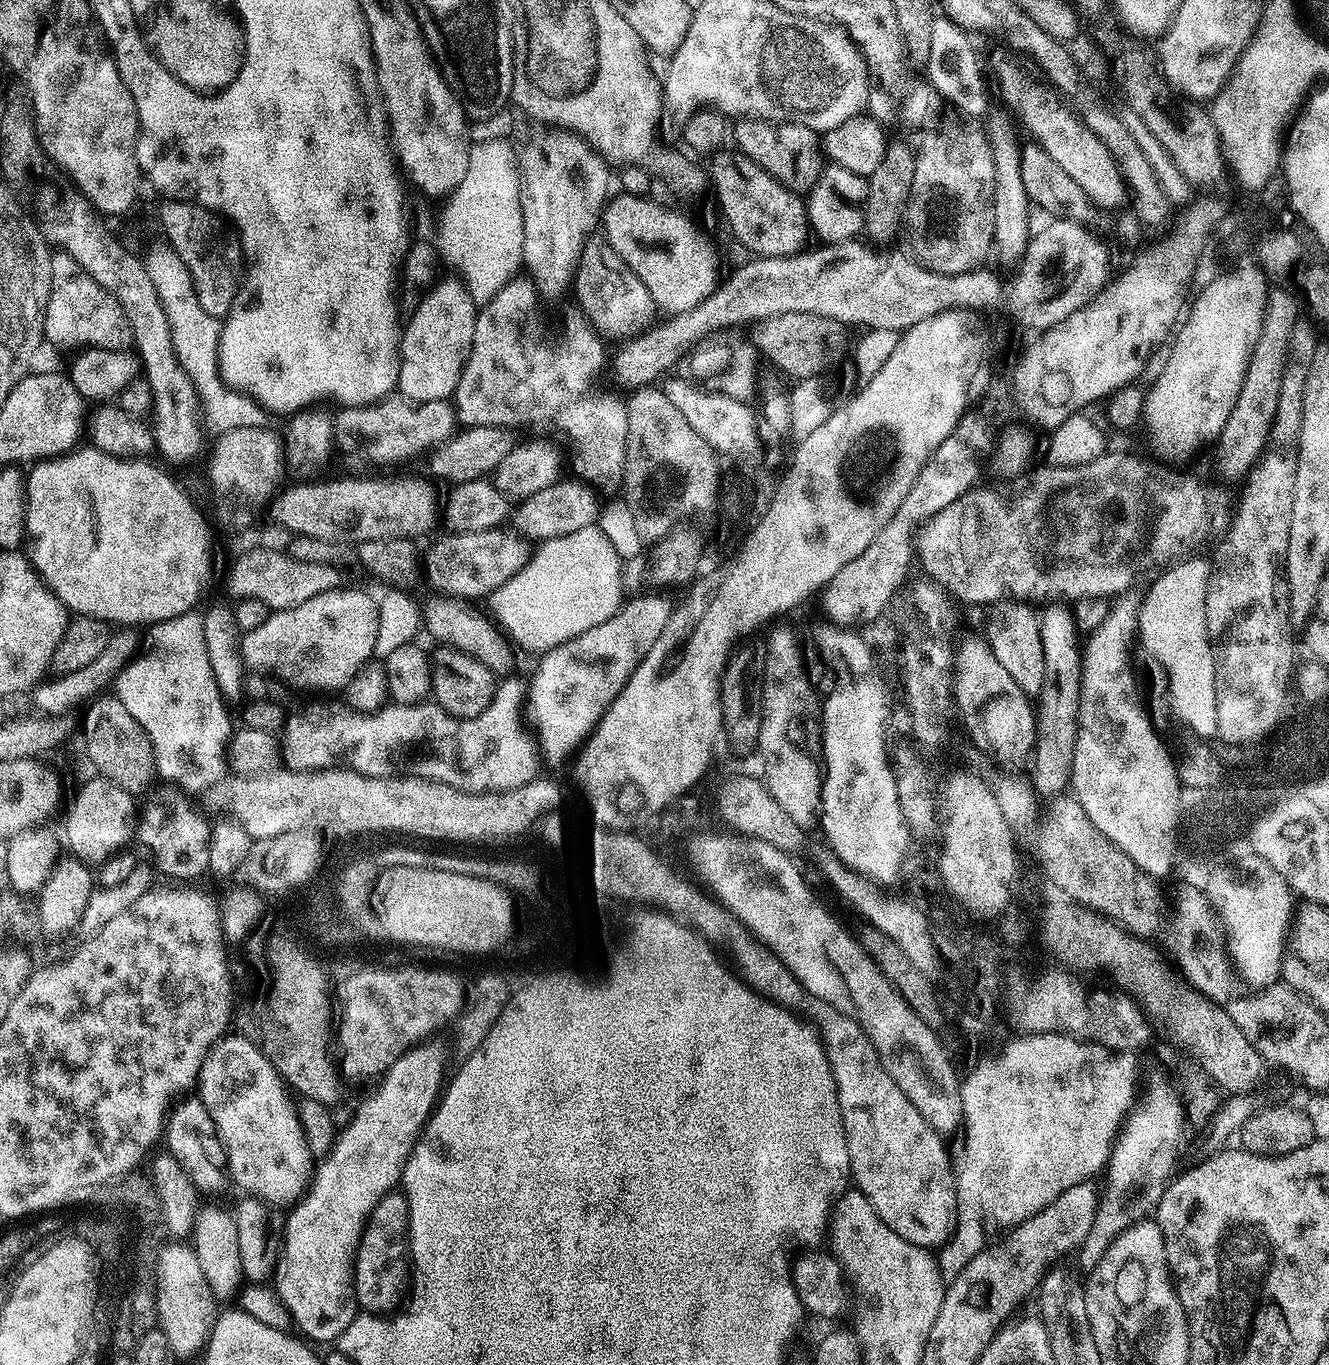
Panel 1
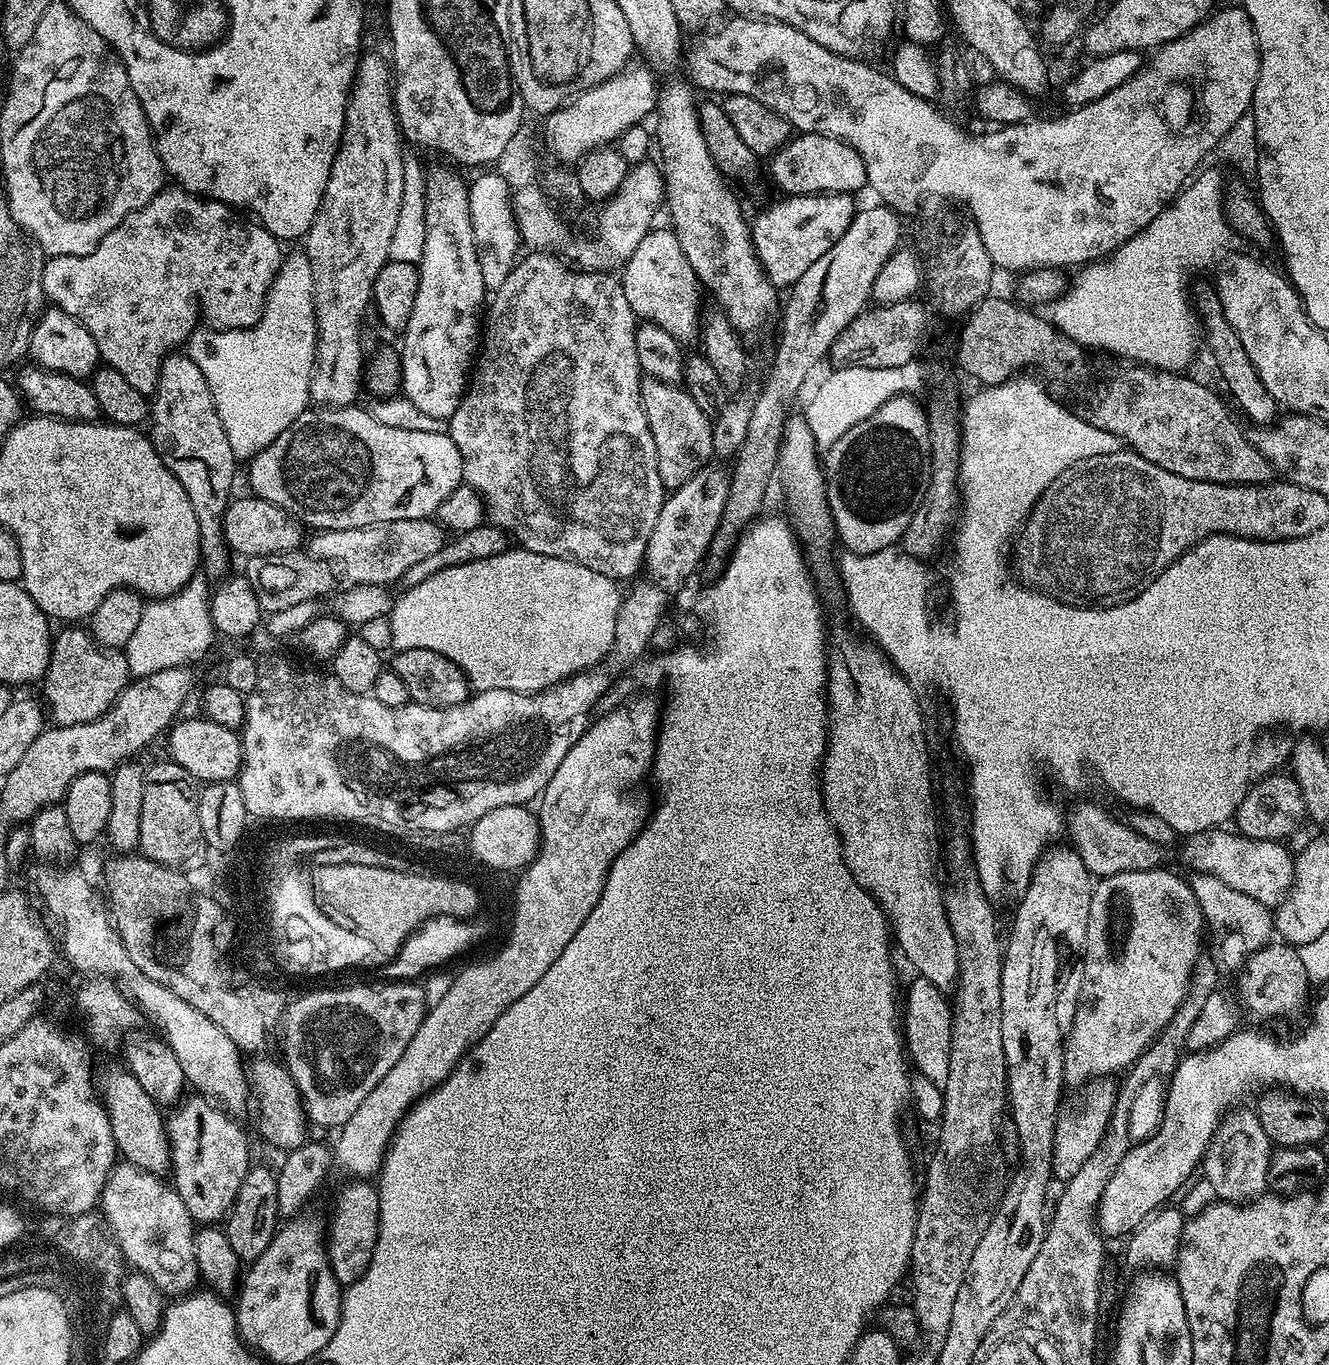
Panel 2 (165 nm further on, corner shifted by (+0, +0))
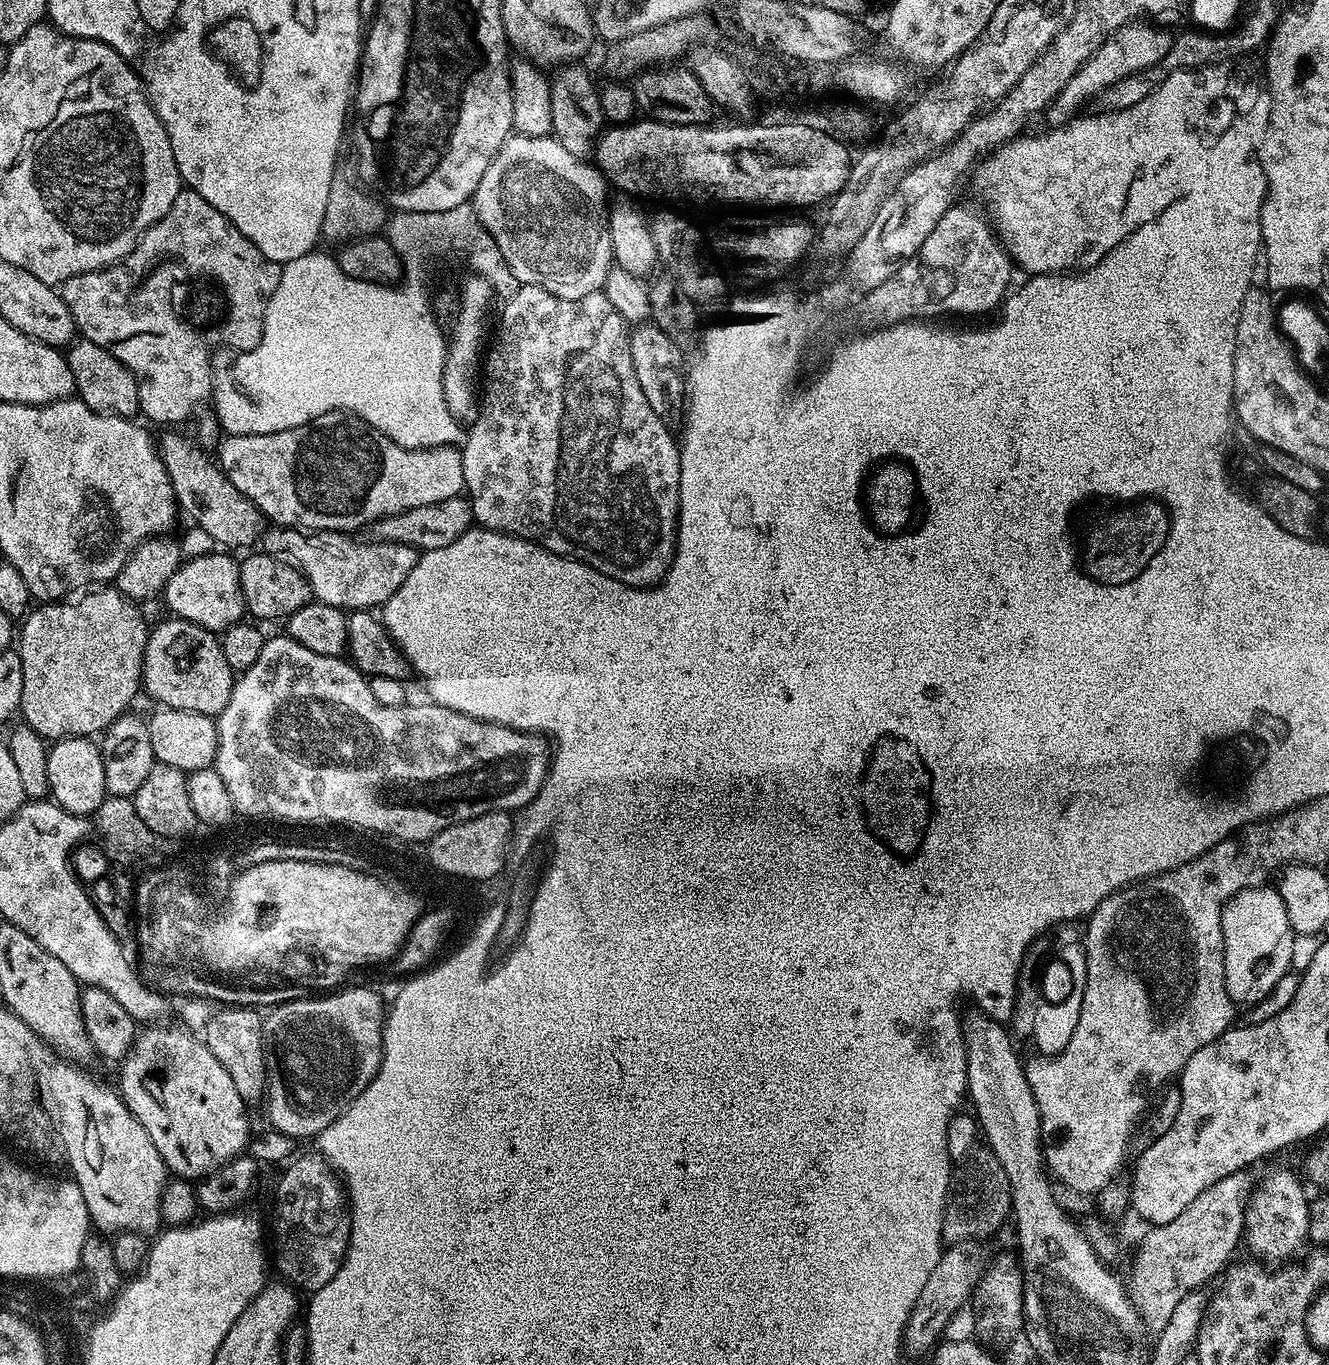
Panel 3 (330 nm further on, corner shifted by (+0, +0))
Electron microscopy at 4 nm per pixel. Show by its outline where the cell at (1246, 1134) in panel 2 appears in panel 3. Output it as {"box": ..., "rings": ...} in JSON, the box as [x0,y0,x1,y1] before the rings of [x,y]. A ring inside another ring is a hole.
{"box":[1243,1168,1310,1266],"rings":[[[1276,1168],[1261,1184],[1259,1181],[1255,1185],[1254,1191],[1248,1197],[1244,1214],[1243,1239],[1246,1244],[1248,1240],[1249,1246],[1252,1247],[1252,1252],[1256,1255],[1253,1257],[1272,1266],[1288,1262],[1288,1259],[1308,1240],[1310,1200],[1304,1197],[1305,1185],[1301,1177],[1297,1176],[1284,1168]]]}

